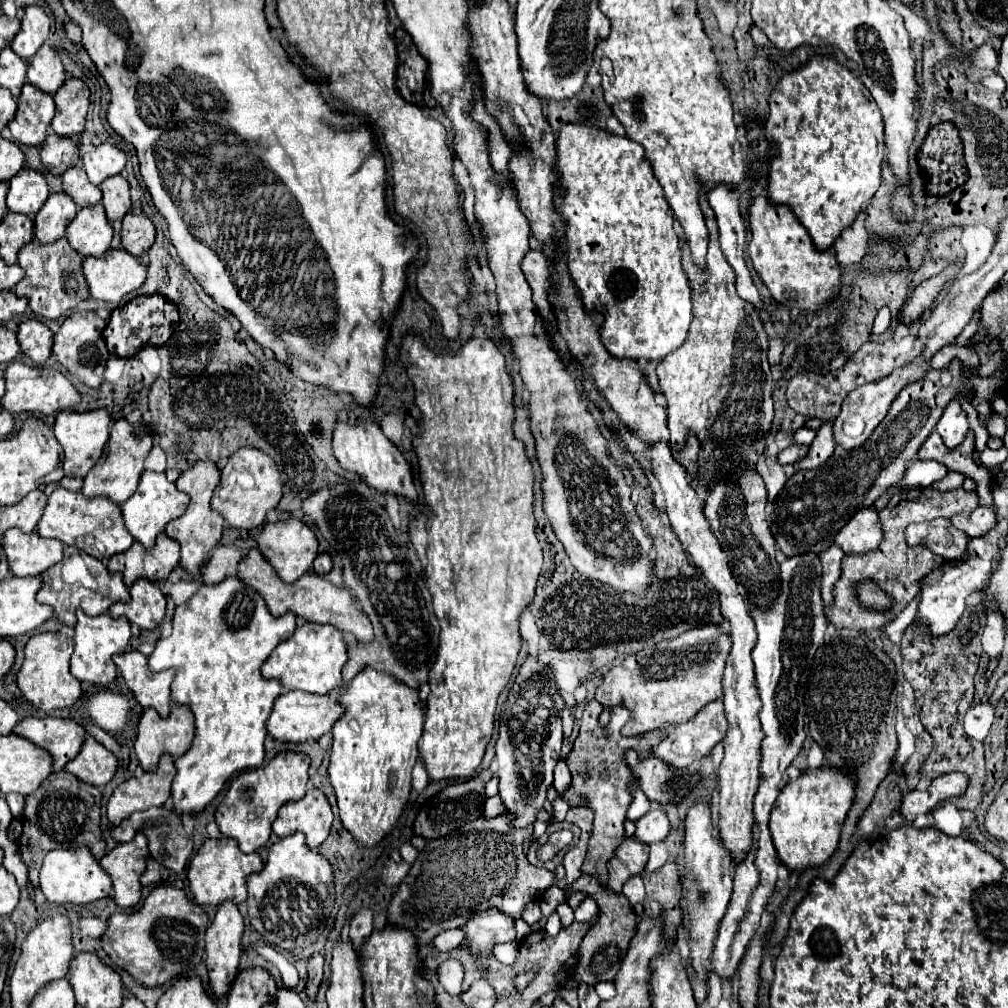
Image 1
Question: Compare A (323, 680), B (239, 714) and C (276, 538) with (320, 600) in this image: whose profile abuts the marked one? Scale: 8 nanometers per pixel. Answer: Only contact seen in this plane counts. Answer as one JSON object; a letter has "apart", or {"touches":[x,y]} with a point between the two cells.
{"A":{"touches":[326,623]},"B":{"touches":[263,599]},"C":{"touches":[276,572]}}

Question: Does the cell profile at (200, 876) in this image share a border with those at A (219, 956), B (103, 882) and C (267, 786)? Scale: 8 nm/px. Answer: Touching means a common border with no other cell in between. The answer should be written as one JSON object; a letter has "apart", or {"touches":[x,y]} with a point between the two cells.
{"A":{"touches":[228,899]},"B":"apart","C":{"touches":[238,845]}}

